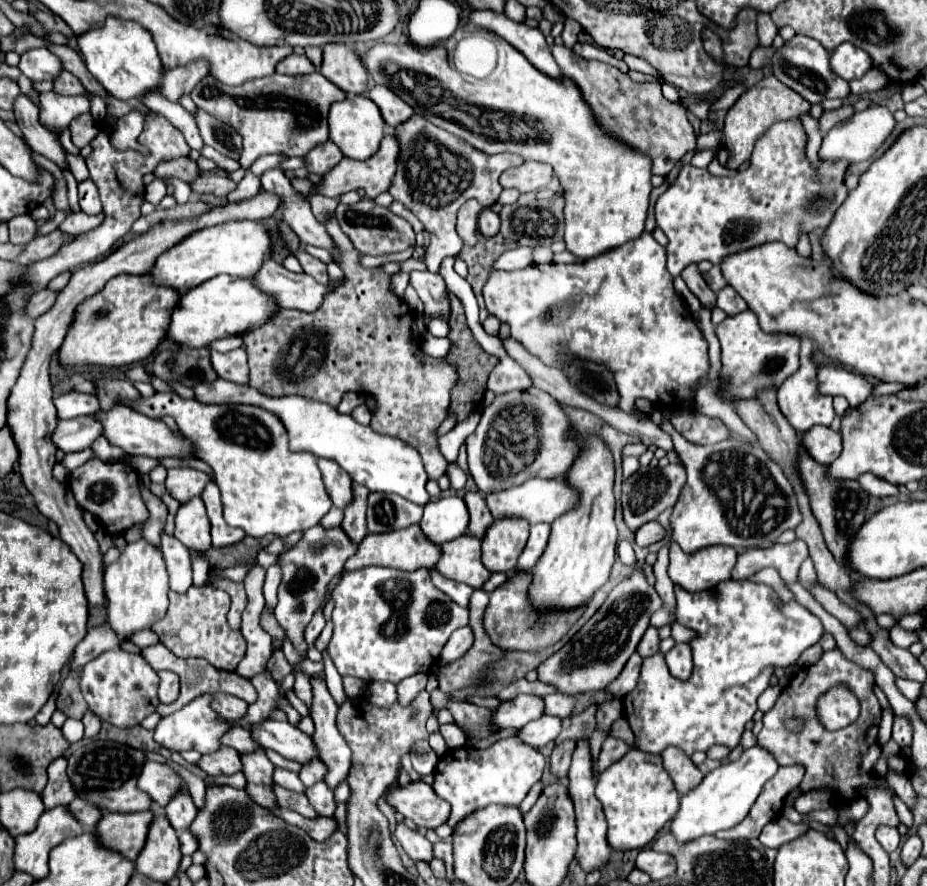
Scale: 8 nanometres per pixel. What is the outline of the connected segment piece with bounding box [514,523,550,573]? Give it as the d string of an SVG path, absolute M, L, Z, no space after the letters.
M538 523L538 525L530 527L528 543L526 543L514 571L528 571L530 573L530 569L536 565L536 561L544 553L544 547L548 543L548 535L550 535L550 525L548 523Z

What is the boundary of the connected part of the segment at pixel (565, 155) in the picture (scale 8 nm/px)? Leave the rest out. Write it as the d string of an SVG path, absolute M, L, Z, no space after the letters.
M492 35L492 41L498 47L498 65L486 79L458 73L448 61L442 45L418 49L412 43L378 43L366 51L358 51L358 57L376 85L394 91L418 113L422 113L422 109L416 99L412 99L410 89L404 87L402 73L424 73L436 79L442 89L450 91L454 99L486 109L486 137L474 135L456 121L426 115L428 121L462 137L476 149L484 153L508 151L522 155L524 159L552 165L566 197L564 243L580 261L598 257L608 249L616 249L626 241L640 237L648 211L648 195L652 191L652 161L646 155L632 151L622 141L616 143L610 135L602 133L590 107L582 101L580 89L570 79L550 79L548 75L534 71L534 65L498 35Z

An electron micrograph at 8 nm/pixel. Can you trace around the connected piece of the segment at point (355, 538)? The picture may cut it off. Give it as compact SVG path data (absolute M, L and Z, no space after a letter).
M354 485L354 501L344 509L344 521L342 531L346 531L346 537L350 537L352 543L360 543L366 535L366 497L368 491L362 485Z

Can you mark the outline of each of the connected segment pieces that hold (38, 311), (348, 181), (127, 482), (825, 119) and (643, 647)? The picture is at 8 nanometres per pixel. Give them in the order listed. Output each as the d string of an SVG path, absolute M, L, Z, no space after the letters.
M42 289L40 293L32 295L32 297L30 297L30 303L26 303L26 315L30 315L32 319L40 317L42 313L46 313L46 311L54 305L56 295L58 295L58 293L50 291L50 289Z
M388 133L384 139L382 139L382 145L380 149L366 161L354 161L354 159L348 159L344 157L334 169L330 169L322 181L306 195L306 199L310 199L312 195L324 195L324 197L332 197L332 199L340 199L344 193L348 191L358 191L358 189L364 189L366 195L370 199L374 199L378 193L382 191L388 191L390 189L390 183L392 183L392 177L394 177L394 171L396 171L396 157L398 157L398 141L392 133Z
M90 459L82 467L74 469L70 479L72 479L72 493L78 505L84 511L96 515L110 535L124 533L126 529L134 526L134 523L144 523L150 517L140 495L138 473L126 461L104 463L100 459Z
M842 105L840 109L832 109L832 111L824 111L820 117L820 131L830 131L836 123L846 121L850 115L854 115L854 107L852 105Z
M648 627L646 635L642 635L642 643L638 643L638 651L636 653L640 657L650 657L650 655L658 653L658 643L660 643L660 637L658 637L656 627Z

